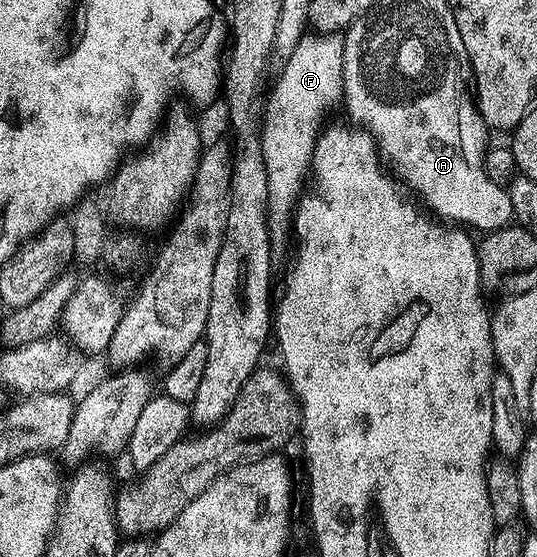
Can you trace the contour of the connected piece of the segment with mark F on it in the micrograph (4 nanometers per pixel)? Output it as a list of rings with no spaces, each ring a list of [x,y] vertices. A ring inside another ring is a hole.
[[[304,34],[297,48],[293,48],[293,56],[282,63],[280,70],[283,71],[263,110],[259,148],[264,160],[264,172],[267,173],[267,204],[270,213],[290,215],[296,209],[304,193],[305,183],[312,173],[319,136],[328,121],[327,113],[343,101],[343,34]]]

